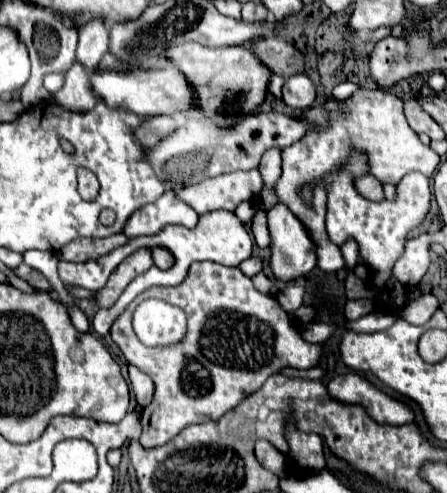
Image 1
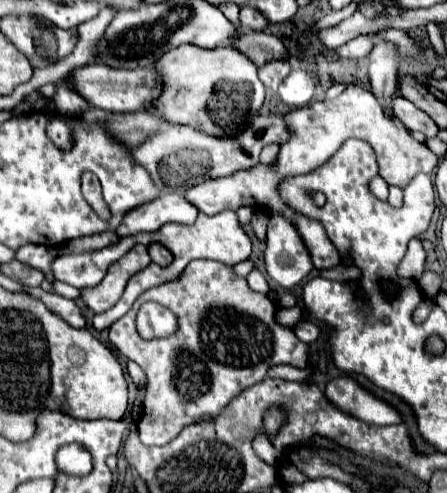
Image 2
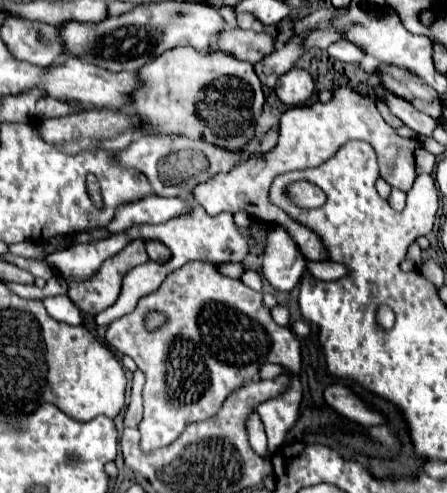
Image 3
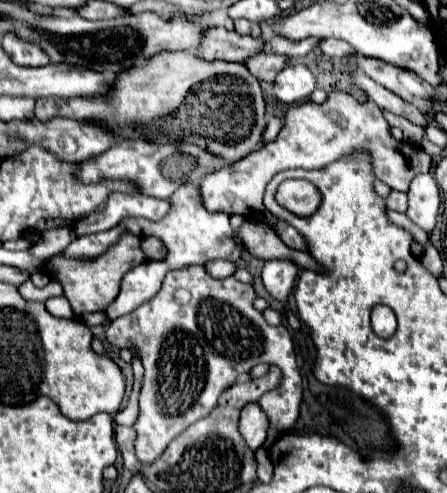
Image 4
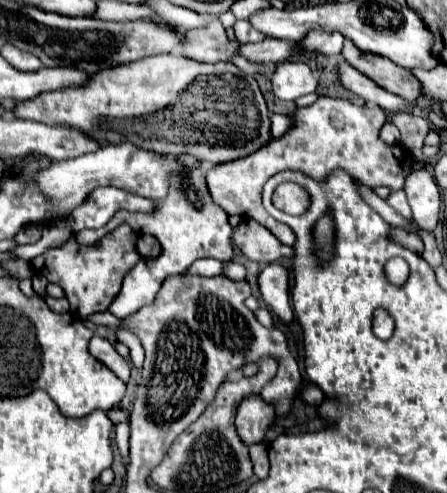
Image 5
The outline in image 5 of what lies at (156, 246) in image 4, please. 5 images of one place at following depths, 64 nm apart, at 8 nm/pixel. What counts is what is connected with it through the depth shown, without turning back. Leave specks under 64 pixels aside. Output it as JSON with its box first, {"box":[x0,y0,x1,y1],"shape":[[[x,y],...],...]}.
{"box":[136,234,160,258],"shape":[[[150,234],[140,236],[136,246],[138,246],[138,252],[142,258],[156,258],[160,254],[160,242]]]}

